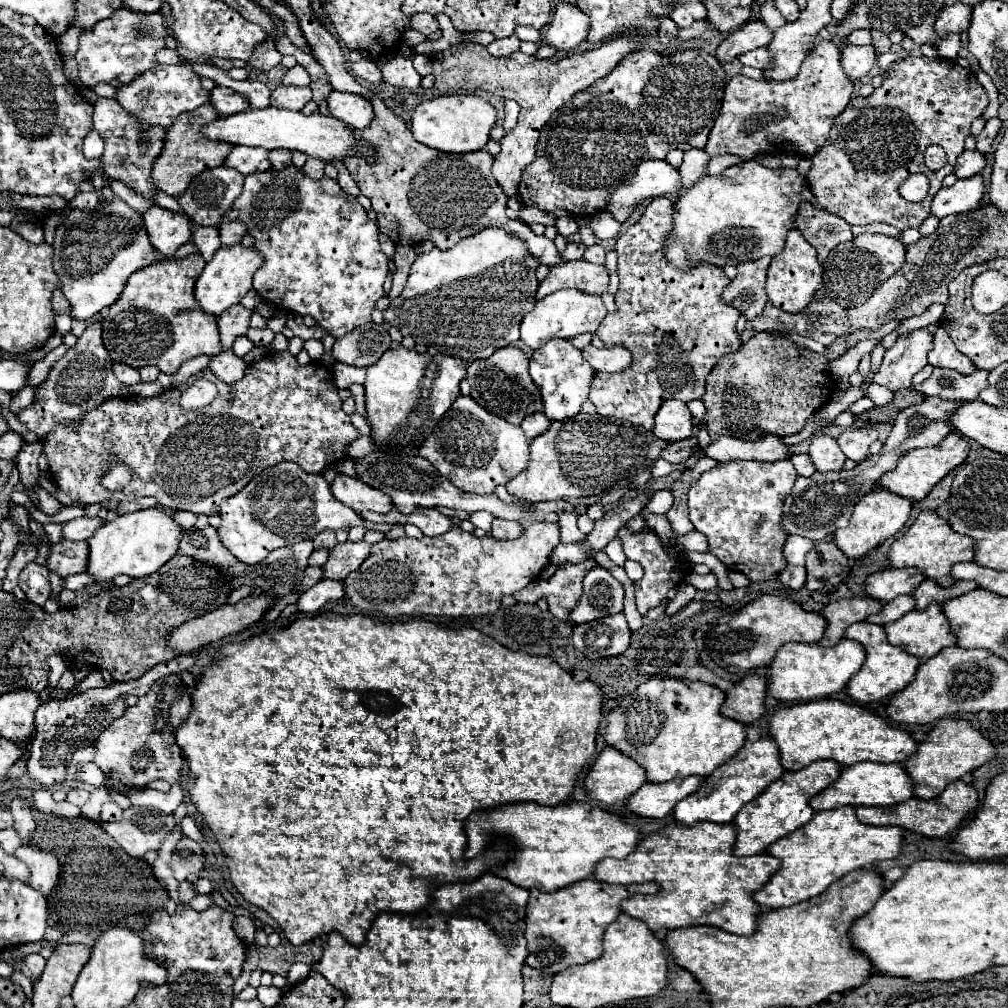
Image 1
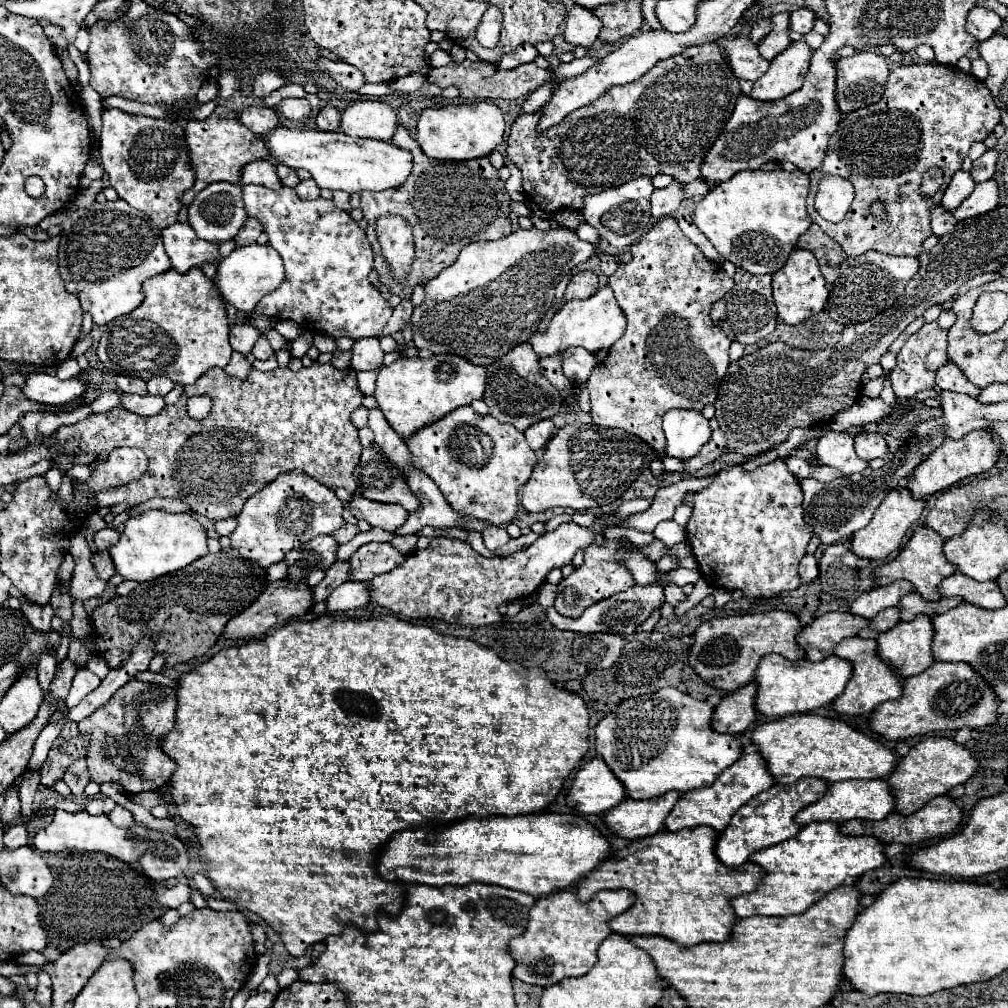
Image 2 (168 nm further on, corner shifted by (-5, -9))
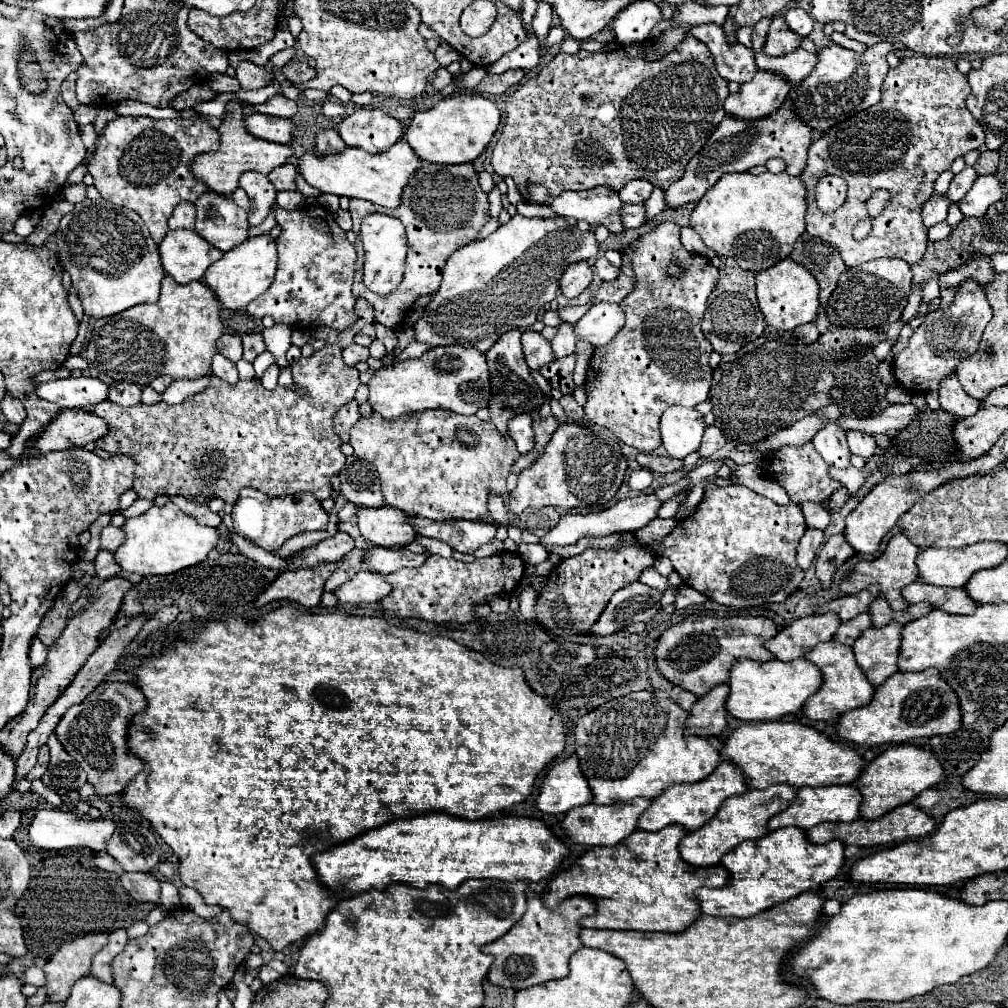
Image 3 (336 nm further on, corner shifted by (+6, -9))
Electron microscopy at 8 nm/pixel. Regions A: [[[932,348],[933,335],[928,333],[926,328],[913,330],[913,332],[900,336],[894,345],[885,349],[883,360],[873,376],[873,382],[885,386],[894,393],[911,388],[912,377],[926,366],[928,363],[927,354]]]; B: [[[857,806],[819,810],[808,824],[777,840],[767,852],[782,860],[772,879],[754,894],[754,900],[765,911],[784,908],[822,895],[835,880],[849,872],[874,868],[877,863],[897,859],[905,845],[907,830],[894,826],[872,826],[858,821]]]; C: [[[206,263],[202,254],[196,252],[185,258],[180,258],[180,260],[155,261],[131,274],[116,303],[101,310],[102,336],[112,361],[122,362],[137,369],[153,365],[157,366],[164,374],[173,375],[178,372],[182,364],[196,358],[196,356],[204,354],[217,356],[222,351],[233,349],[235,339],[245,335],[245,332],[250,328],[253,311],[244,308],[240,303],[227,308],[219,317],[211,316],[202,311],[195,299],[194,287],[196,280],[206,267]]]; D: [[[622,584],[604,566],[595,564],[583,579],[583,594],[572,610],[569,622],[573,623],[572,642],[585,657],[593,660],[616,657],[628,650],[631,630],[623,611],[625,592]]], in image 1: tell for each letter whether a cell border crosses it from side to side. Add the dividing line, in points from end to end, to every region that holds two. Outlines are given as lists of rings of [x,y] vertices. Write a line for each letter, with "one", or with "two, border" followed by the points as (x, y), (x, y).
A: one
B: one
C: two, border (217, 317), (216, 326), (220, 346), (223, 350)
D: two, border (621, 612), (610, 613), (573, 625)

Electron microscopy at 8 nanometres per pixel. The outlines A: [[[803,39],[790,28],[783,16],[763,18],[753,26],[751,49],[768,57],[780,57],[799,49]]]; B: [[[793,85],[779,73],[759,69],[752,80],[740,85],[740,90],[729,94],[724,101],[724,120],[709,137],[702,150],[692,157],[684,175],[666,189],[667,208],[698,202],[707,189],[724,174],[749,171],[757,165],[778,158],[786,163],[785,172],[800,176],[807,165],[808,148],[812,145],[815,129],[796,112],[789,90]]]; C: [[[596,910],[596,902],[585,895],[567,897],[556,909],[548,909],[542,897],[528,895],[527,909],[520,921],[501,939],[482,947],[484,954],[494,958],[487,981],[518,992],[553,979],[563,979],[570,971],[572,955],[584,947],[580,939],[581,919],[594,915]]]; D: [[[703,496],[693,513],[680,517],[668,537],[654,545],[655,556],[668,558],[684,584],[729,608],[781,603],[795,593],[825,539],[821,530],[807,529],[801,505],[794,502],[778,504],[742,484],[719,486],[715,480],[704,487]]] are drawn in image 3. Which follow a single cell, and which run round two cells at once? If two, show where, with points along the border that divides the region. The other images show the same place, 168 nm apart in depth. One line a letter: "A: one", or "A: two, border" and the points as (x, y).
A: two, border (771, 18), (765, 40), (760, 49), (761, 51)
B: two, border (788, 97), (778, 108), (757, 119), (739, 118), (732, 114), (727, 114)
C: one
D: two, border (807, 529), (796, 545), (794, 556), (795, 563), (803, 572)

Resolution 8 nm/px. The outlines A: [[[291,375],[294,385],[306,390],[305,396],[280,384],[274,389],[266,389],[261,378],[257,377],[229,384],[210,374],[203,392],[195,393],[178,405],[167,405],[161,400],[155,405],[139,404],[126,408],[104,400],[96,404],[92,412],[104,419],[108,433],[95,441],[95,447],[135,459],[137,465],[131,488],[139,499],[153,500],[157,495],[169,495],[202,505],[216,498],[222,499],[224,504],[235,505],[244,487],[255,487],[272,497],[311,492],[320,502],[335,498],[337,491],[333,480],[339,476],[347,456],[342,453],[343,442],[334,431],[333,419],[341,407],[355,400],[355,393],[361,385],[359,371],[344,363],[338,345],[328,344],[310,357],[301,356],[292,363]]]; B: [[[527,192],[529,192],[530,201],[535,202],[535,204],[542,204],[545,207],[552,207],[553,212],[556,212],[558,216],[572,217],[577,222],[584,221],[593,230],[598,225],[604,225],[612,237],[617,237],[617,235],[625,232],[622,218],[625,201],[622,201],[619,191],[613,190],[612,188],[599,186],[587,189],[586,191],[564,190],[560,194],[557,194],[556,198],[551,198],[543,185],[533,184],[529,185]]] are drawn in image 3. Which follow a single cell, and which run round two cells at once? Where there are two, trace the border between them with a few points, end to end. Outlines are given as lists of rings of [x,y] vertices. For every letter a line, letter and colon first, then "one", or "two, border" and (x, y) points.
A: one
B: one

